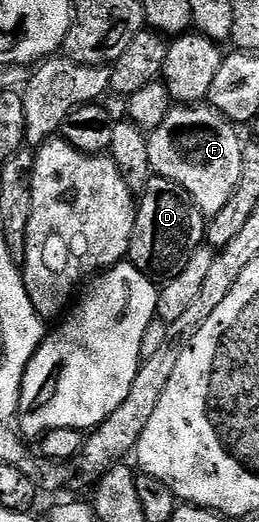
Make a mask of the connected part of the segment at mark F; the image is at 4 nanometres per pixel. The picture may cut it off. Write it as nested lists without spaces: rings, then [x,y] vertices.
[[[208,104],[174,105],[163,124],[148,135],[152,173],[183,187],[202,214],[217,214],[231,200],[243,168],[243,141],[237,130],[234,123]]]

